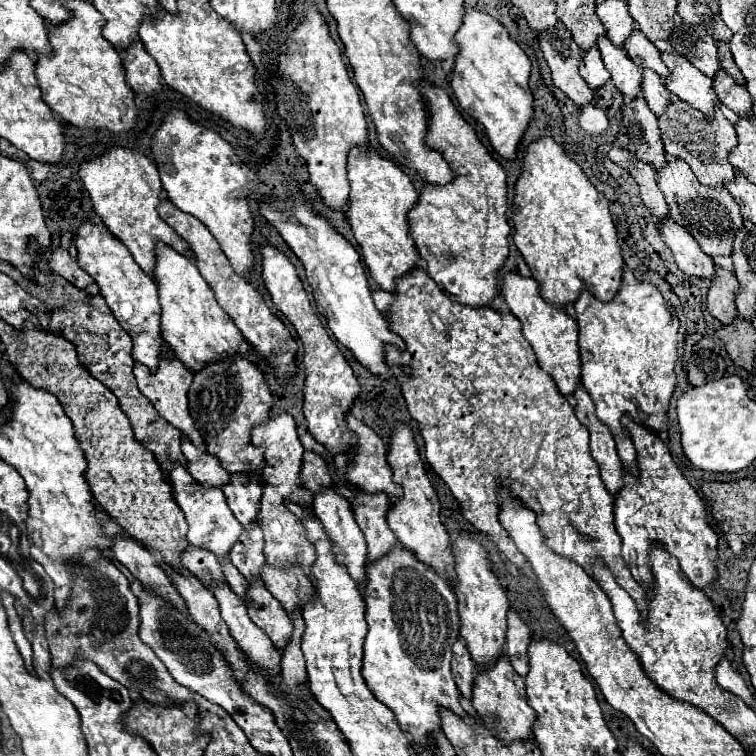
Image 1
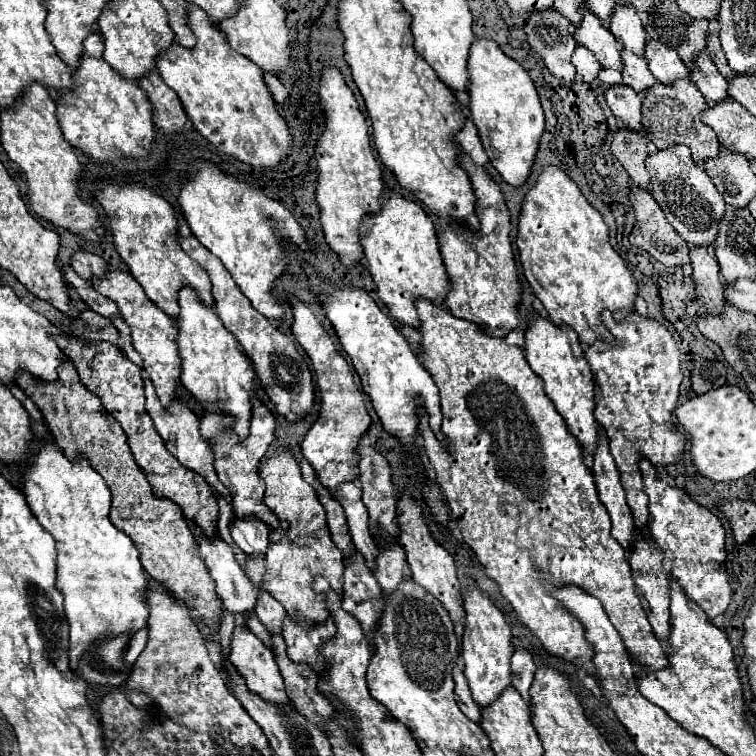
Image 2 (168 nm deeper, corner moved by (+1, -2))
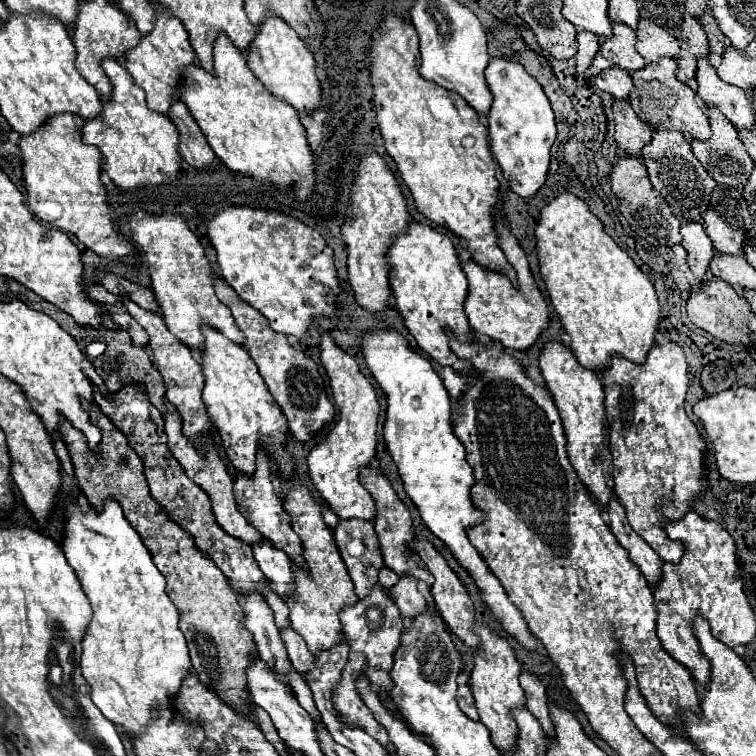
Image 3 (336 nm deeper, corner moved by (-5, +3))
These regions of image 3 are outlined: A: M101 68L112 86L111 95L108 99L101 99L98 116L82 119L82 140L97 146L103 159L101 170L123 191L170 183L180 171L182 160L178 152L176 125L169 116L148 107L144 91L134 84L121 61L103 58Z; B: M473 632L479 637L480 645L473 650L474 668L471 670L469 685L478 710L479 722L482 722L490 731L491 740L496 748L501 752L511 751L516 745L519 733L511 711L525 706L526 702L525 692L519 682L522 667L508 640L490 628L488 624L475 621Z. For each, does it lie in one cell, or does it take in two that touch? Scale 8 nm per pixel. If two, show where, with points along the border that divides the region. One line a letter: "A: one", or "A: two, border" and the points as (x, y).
A: one
B: one

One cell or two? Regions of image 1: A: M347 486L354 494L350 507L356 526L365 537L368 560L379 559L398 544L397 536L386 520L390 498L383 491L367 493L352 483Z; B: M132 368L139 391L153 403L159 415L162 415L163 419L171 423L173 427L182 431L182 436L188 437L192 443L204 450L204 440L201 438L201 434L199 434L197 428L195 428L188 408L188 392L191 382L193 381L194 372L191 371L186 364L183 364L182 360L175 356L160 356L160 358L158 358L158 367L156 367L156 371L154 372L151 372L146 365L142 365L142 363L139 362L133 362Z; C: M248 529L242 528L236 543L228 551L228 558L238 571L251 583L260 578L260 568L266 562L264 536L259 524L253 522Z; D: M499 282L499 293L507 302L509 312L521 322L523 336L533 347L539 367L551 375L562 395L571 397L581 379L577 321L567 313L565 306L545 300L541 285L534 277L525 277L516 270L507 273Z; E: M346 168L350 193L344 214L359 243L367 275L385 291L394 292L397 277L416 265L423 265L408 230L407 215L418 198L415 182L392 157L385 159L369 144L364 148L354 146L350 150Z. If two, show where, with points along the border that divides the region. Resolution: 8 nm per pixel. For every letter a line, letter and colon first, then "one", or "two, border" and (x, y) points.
A: one
B: one
C: one
D: one
E: one

